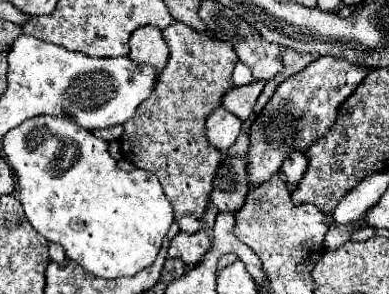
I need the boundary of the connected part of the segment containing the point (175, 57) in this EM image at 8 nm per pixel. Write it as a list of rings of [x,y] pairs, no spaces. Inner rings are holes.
[[[180,21],[166,27],[162,35],[170,47],[170,59],[160,71],[152,95],[140,103],[136,115],[122,125],[124,133],[118,141],[124,159],[130,159],[140,169],[152,171],[160,179],[180,231],[196,233],[202,229],[212,179],[222,161],[220,151],[208,147],[208,139],[204,139],[204,119],[220,105],[222,95],[234,87],[230,77],[238,57],[232,45],[200,35]]]

